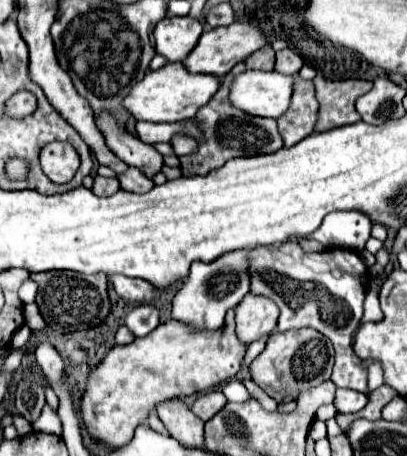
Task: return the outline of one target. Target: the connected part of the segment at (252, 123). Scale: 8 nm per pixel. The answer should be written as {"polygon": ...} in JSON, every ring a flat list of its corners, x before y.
{"polygon":[[267,45,267,47,261,47,259,51,255,51,255,55,249,55,247,59,239,61,231,69,231,73,227,73,223,77,223,81,219,85,219,91,195,115,195,119,199,121,199,127,203,131,203,141,199,143,197,153,181,157,181,175,183,177,205,175,205,173,221,167,225,161,229,161,233,157,251,157,251,155,261,155,261,153,273,153,273,151,283,147,283,141,281,141,281,135,277,131,277,121,275,119,263,119,263,117,247,115,247,113,235,109,229,103,229,97,227,97,229,85,231,85,235,75,239,75,247,69,273,69,273,63,275,63,275,51,271,49,271,45]]}

